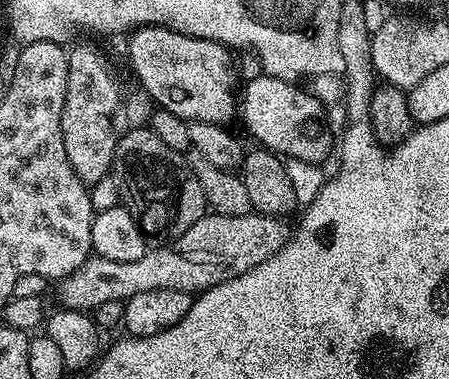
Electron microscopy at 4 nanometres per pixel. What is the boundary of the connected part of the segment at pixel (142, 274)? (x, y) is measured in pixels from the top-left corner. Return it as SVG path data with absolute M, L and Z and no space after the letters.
M255 211L245 216L205 214L198 222L194 222L194 226L190 226L190 230L186 230L186 234L182 234L177 240L165 243L163 246L149 247L142 254L142 258L134 262L110 262L110 258L93 255L82 266L78 266L74 274L59 281L57 288L60 289L56 292L57 298L60 299L59 307L91 313L98 306L102 306L102 302L114 302L115 300L126 302L134 294L146 294L146 290L182 290L193 294L205 292L206 289L218 286L230 278L238 278L254 270L254 266L278 254L278 250L282 250L286 239L286 231L284 232L280 224L283 223L277 217L261 216Z

